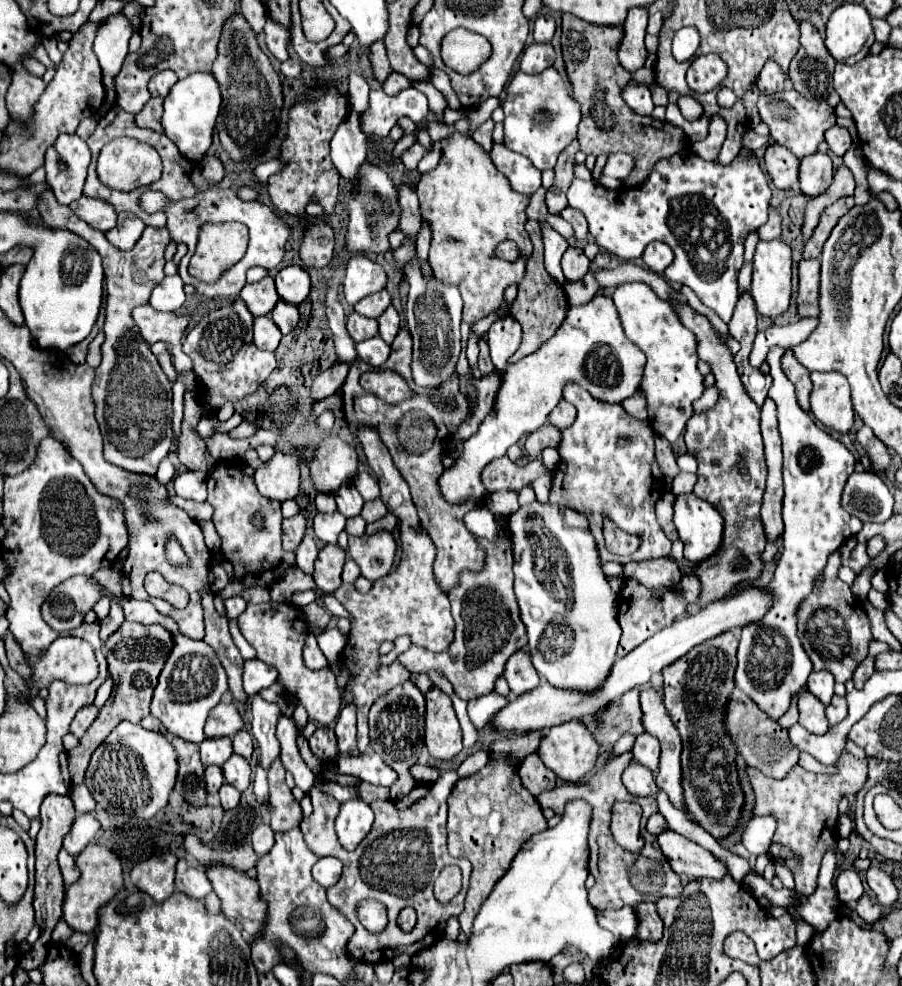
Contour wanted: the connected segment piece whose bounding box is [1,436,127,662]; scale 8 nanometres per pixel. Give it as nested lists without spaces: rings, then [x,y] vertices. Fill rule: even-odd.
[[[47,436],[39,446],[35,464],[15,478],[5,478],[3,526],[7,528],[7,538],[1,544],[1,556],[11,568],[9,580],[5,580],[11,596],[7,620],[25,654],[25,662],[29,662],[35,652],[45,652],[61,636],[41,618],[45,596],[71,576],[91,576],[99,568],[109,566],[127,546],[125,516],[117,500],[93,488],[81,464],[69,456],[69,450],[59,440]],[[101,526],[103,546],[95,546]],[[109,550],[111,562],[103,562]]]

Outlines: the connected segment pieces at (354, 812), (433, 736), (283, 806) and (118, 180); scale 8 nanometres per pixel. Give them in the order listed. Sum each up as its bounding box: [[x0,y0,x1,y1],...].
[[335,800,373,850],[425,688,463,760],[269,758,303,832],[97,137,163,190]]

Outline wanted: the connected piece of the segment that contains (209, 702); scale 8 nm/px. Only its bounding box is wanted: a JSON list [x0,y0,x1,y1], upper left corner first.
[151,634,229,744]

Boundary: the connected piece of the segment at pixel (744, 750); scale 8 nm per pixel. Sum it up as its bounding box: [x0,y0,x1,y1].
[727,688,799,778]

